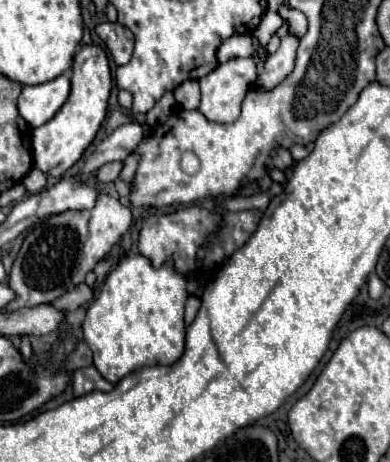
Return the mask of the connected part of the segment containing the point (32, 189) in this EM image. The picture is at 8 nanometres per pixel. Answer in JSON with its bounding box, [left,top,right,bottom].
[23,168,47,194]

